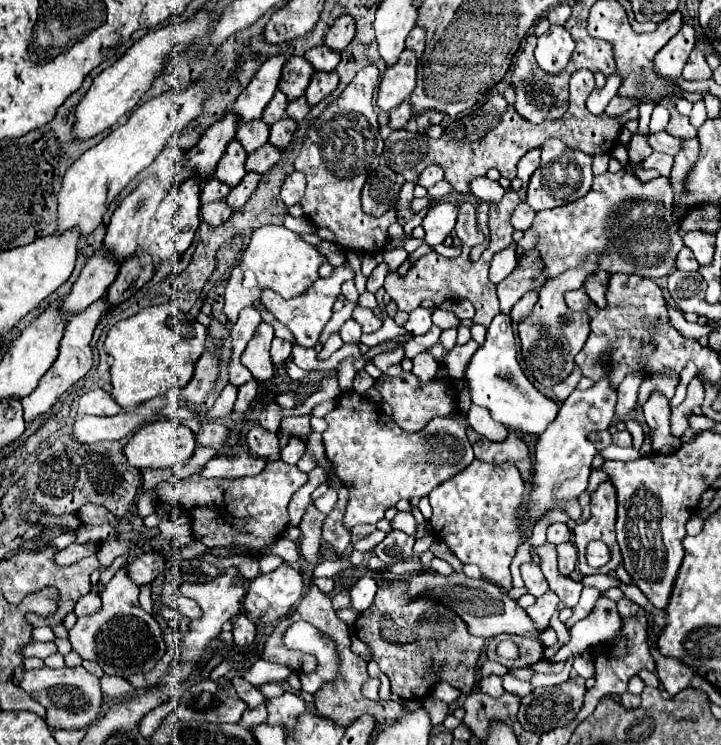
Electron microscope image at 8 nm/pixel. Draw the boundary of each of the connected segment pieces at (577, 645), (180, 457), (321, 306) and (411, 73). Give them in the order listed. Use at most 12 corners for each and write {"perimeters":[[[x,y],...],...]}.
{"perimeters":[[[600,597],[592,617],[570,629],[570,643],[552,661],[566,661],[586,647],[620,635],[616,601]],[[162,419],[138,429],[124,453],[134,469],[186,463],[196,437]],[[348,265],[282,301],[262,291],[262,305],[302,347],[314,347],[332,315]],[[406,49],[386,69],[378,89],[390,111],[416,87],[416,53]]]}

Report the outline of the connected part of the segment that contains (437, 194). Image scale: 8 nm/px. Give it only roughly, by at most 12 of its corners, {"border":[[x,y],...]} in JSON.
{"border":[[440,181],[428,189],[428,197],[440,197],[452,193],[448,181]]}

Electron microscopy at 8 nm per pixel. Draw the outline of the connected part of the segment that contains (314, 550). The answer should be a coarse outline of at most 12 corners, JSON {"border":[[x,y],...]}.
{"border":[[310,505],[300,523],[300,555],[320,563],[320,529],[326,515]]}

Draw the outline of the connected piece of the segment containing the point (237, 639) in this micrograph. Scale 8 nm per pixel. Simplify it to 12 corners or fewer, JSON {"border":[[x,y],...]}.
{"border":[[246,613],[234,623],[234,643],[250,645],[256,637],[256,625]]}

